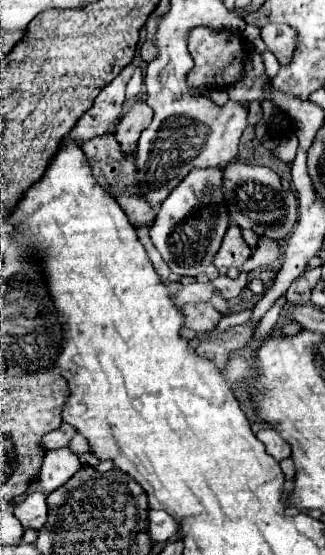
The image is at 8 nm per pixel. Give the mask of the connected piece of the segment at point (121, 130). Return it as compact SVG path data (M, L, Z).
M134 101L128 111L116 123L116 139L122 145L124 153L132 153L138 141L138 135L150 125L152 109L146 101Z

